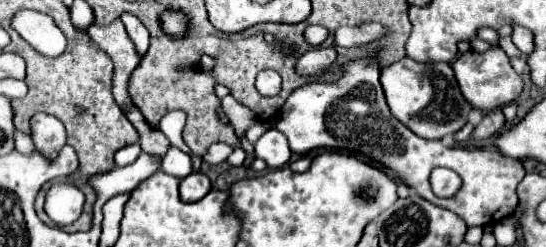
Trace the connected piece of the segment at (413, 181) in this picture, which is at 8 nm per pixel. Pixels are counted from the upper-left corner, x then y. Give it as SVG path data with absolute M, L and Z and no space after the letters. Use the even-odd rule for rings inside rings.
M369 59L351 61L345 67L343 77L335 83L307 83L295 89L285 101L283 109L273 117L271 125L289 139L293 153L305 155L311 149L333 149L365 155L377 161L389 169L397 181L405 183L433 205L453 211L469 227L497 223L499 219L509 217L519 203L515 189L525 177L525 169L517 159L505 157L499 151L469 151L461 147L449 149L441 141L417 137L391 115L379 83L379 69ZM435 167L453 169L463 179L463 185L455 197L439 199L433 195L429 173Z

